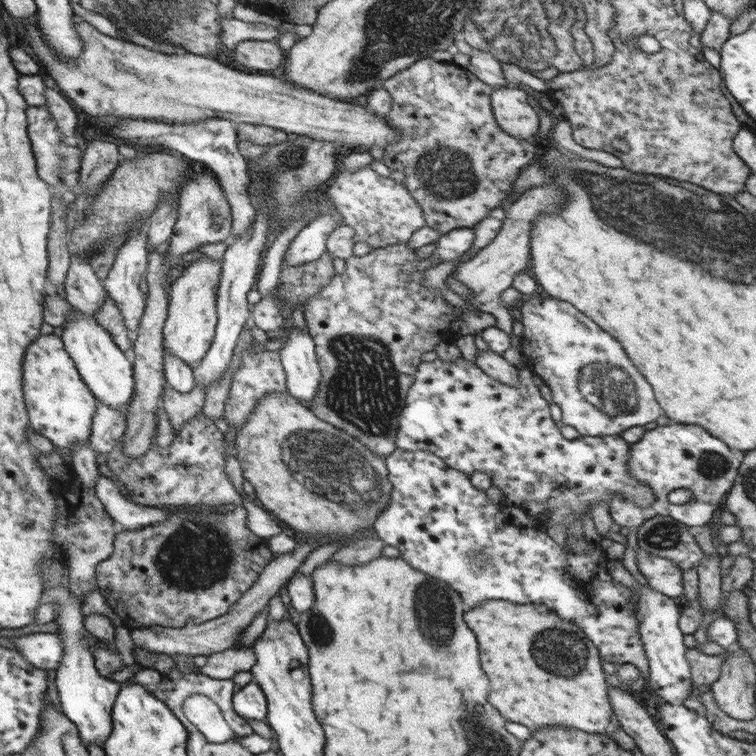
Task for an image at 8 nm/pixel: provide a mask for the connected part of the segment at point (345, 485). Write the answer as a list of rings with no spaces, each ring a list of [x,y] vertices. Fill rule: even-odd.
[[[272,392],[258,400],[246,424],[230,434],[230,444],[232,449],[236,449],[235,457],[243,477],[254,486],[255,501],[274,515],[284,528],[287,527],[287,532],[290,530],[290,534],[300,534],[300,538],[324,536],[336,541],[364,538],[373,531],[374,522],[393,496],[385,456],[374,453],[358,439],[320,420],[312,409],[288,392]]]

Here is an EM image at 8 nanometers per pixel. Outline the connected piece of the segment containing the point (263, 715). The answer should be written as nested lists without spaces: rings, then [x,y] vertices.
[[[254,680],[234,692],[232,705],[240,718],[265,721],[267,718],[267,700],[262,687]]]

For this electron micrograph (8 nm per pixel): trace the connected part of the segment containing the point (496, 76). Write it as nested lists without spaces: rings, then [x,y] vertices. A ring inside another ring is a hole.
[[[473,50],[470,55],[470,63],[466,68],[484,84],[493,88],[508,86],[507,70],[502,66],[493,54],[488,51]]]

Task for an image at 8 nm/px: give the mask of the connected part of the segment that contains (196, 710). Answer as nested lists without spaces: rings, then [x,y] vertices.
[[[200,693],[188,695],[182,703],[182,712],[208,742],[223,744],[235,737],[220,707],[208,695]]]

